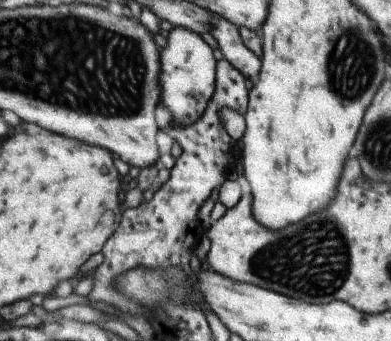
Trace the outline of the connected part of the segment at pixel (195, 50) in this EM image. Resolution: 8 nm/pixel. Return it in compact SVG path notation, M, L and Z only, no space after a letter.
M173 28L165 46L159 50L159 86L161 104L169 110L170 126L182 128L196 122L203 114L214 92L215 61L209 46L195 32Z

